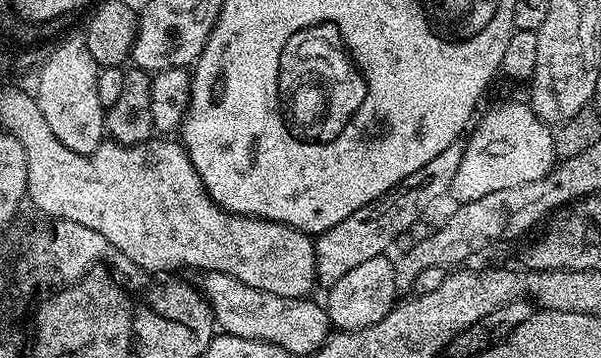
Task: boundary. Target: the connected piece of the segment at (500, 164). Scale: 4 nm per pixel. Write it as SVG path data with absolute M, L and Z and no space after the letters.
M526 102L503 103L481 119L479 128L477 123L470 132L471 140L466 140L461 166L457 177L453 177L449 195L455 198L456 204L477 201L477 197L497 193L497 189L509 189L509 185L537 181L548 175L557 163L552 128L537 118Z

